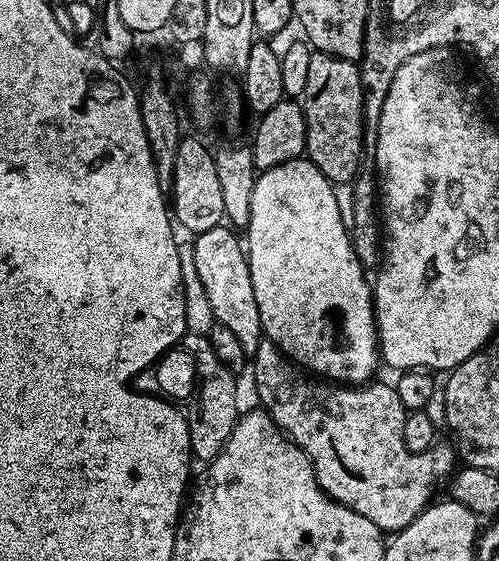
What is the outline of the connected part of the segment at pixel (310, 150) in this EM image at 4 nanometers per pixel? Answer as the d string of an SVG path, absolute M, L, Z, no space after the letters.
M313 51L307 86L299 97L307 121L305 155L336 185L350 183L362 170L361 151L365 146L365 102L361 68L352 59L340 59Z

